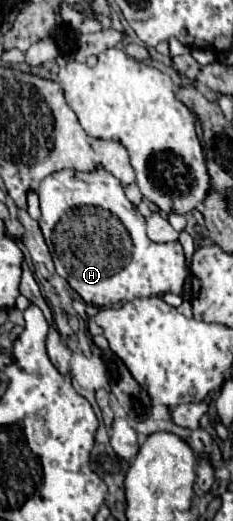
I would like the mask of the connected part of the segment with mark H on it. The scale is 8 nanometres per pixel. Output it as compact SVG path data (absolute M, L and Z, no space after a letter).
M97 167L93 173L75 173L69 169L57 171L45 177L37 189L41 201L41 231L51 253L67 271L67 283L89 305L111 307L115 303L127 303L137 297L151 297L163 293L181 293L187 277L185 257L179 241L157 245L145 233L145 219L137 207L125 197L123 185L105 169Z

